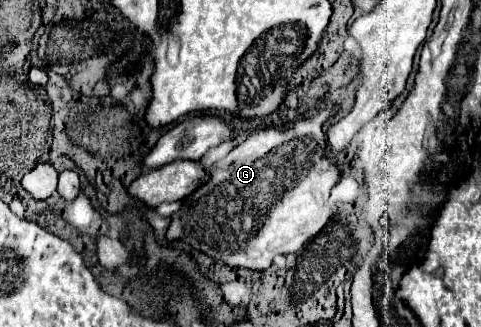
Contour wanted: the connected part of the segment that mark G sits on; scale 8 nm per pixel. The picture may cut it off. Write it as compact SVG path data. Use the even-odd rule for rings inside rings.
M325 108L315 118L297 122L291 130L257 130L225 158L207 166L205 172L209 174L209 180L183 200L183 206L171 216L165 238L169 242L181 240L191 248L205 252L207 256L229 266L251 270L269 268L273 256L277 254L297 252L303 242L313 238L333 216L329 206L329 192L339 180L339 168L329 156L329 146L321 126L335 112L337 108Z

